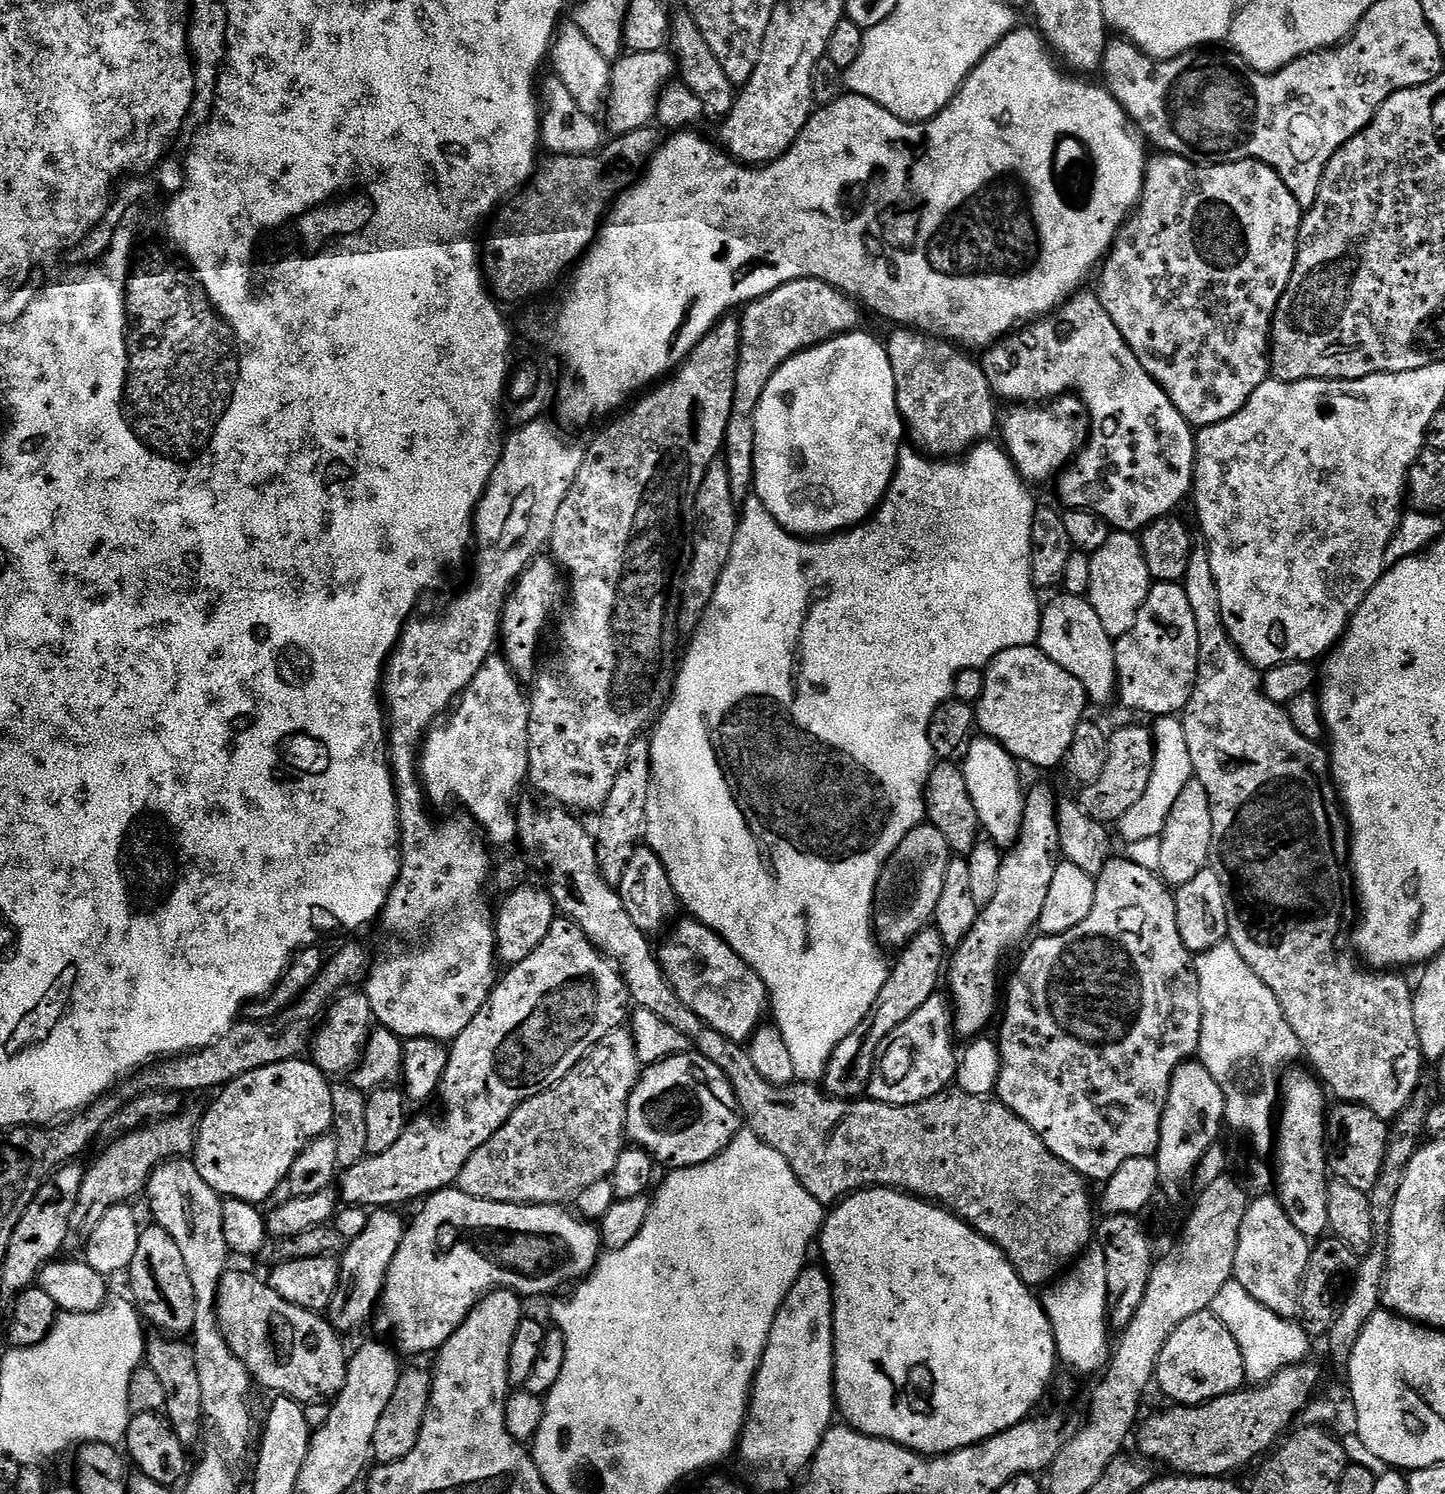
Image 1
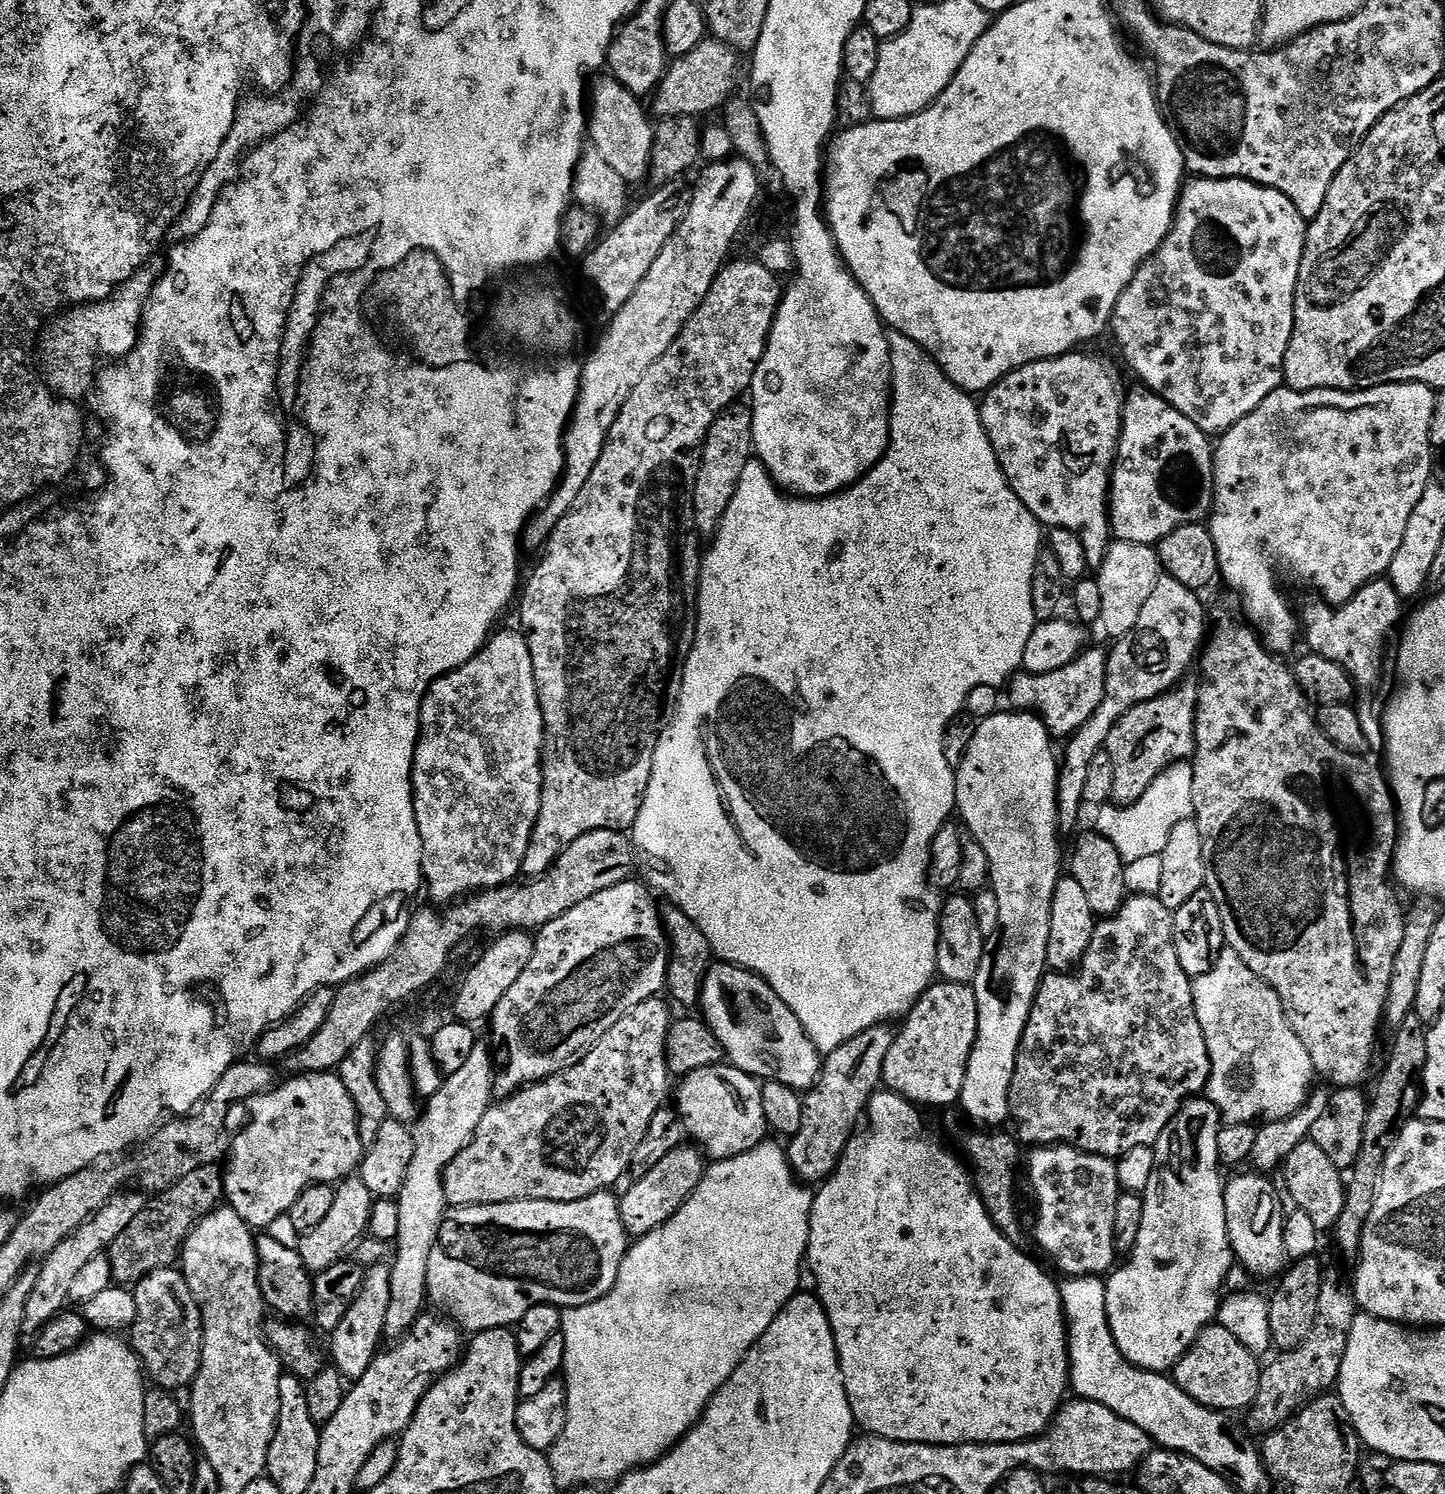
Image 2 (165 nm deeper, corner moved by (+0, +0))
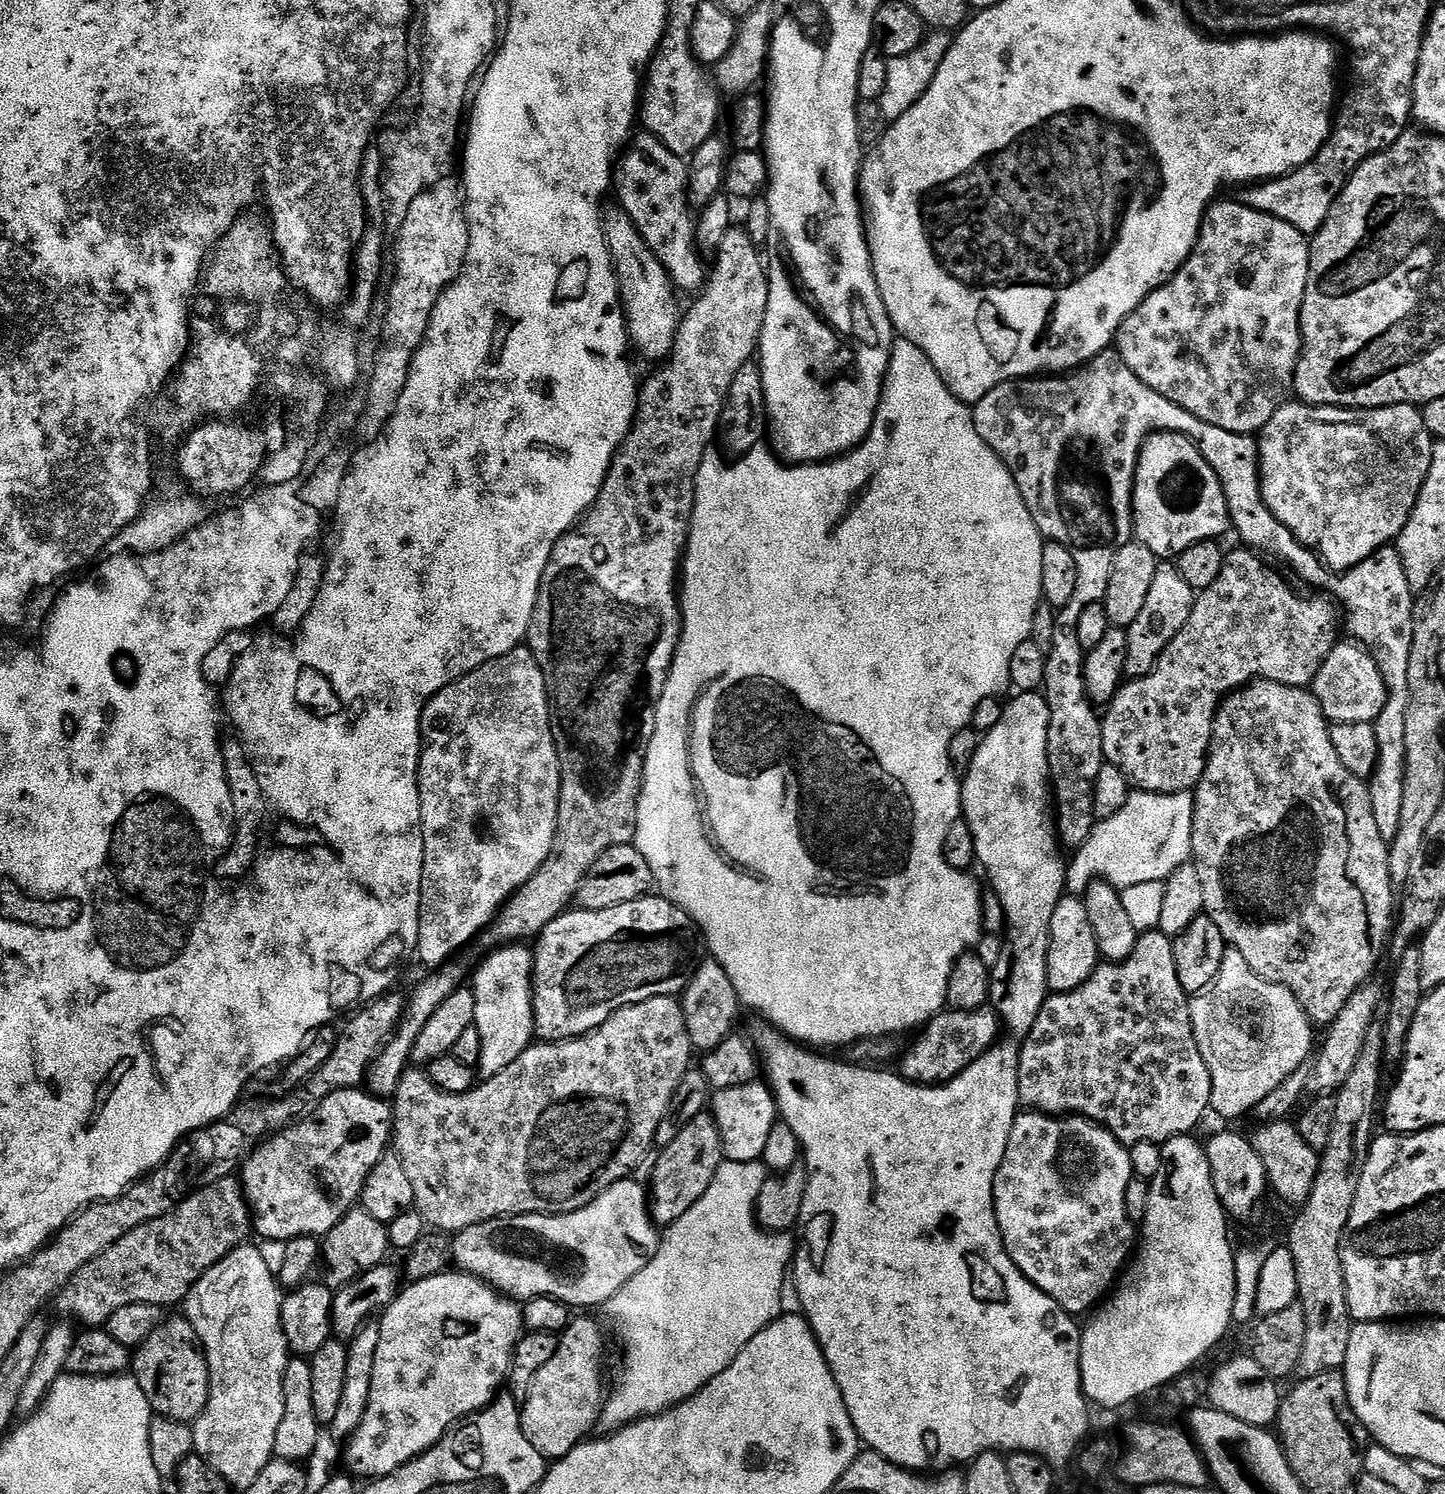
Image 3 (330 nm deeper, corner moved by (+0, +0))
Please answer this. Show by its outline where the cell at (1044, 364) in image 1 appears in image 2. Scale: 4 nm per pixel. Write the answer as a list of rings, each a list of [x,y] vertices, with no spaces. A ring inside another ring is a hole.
[[[1136,386],[1122,400],[1120,445],[1116,447],[1116,462],[1112,465],[1110,481],[1110,523],[1115,539],[1139,544],[1159,544],[1166,534],[1178,526],[1207,521],[1212,514],[1214,498],[1214,444],[1209,433],[1198,430],[1186,414],[1178,414],[1157,392]]]

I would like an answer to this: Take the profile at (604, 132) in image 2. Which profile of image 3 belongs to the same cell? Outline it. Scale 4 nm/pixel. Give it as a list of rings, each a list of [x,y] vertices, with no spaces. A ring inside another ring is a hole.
[[[647,130],[641,131],[641,136],[636,134],[631,137],[626,151],[619,157],[618,167],[614,172],[614,196],[615,192],[620,199],[617,200],[619,205],[634,222],[634,226],[638,226],[638,234],[642,234],[646,246],[650,246],[658,262],[662,262],[673,285],[681,293],[699,293],[706,283],[706,264],[704,268],[703,262],[700,261],[702,252],[696,243],[697,221],[688,203],[688,164],[681,157],[674,155],[658,137],[652,136]]]

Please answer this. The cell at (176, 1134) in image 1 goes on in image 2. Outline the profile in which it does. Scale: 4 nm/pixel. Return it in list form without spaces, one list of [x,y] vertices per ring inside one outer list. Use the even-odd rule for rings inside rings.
[[[139,1191],[127,1192],[111,1196],[78,1231],[70,1234],[70,1238],[58,1242],[51,1254],[44,1257],[34,1278],[34,1290],[30,1290],[30,1299],[26,1301],[26,1318],[22,1322],[25,1337],[36,1337],[46,1322],[69,1307],[70,1285],[77,1280],[79,1272],[94,1258],[105,1255],[112,1247],[114,1238],[118,1238],[118,1234],[122,1234],[122,1230],[126,1230],[126,1226],[130,1226],[138,1214],[142,1214],[146,1206],[146,1200],[143,1200],[145,1197]]]

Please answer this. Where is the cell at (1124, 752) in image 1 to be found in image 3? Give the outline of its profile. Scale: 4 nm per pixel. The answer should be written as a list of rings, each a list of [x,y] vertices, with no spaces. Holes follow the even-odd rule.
[[[1244,546],[1237,549],[1237,552],[1229,551],[1225,555],[1218,582],[1197,595],[1190,618],[1186,618],[1186,626],[1182,626],[1174,642],[1166,646],[1158,658],[1156,669],[1121,684],[1111,704],[1107,705],[1105,712],[1108,713],[1103,713],[1105,761],[1118,766],[1133,789],[1157,792],[1163,796],[1192,792],[1206,770],[1214,718],[1222,698],[1261,678],[1295,688],[1308,688],[1322,662],[1338,643],[1339,636],[1336,635],[1342,632],[1342,616],[1327,595],[1312,590],[1299,592],[1295,588],[1297,585],[1288,584],[1289,577],[1263,555]]]

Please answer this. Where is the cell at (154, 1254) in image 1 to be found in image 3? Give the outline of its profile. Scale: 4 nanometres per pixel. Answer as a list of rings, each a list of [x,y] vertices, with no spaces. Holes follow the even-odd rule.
[[[183,1315],[165,1319],[155,1334],[135,1349],[130,1372],[142,1386],[156,1416],[192,1424],[206,1410],[210,1394],[208,1359],[194,1326]]]

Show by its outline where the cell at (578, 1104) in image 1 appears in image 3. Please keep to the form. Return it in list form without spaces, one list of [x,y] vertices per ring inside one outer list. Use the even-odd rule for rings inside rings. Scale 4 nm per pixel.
[[[659,996],[658,998],[646,998],[646,1002],[638,1002],[626,1006],[622,1010],[615,1012],[606,1022],[602,1022],[602,1026],[598,1026],[594,1030],[587,1032],[585,1036],[576,1036],[572,1040],[550,1040],[547,1042],[533,1042],[528,1045],[528,1049],[522,1054],[518,1054],[518,1058],[514,1058],[514,1062],[510,1062],[510,1066],[506,1066],[506,1070],[502,1070],[498,1074],[487,1077],[483,1082],[477,1083],[469,1092],[462,1094],[450,1094],[443,1092],[438,1086],[434,1086],[434,1082],[428,1076],[427,1071],[420,1066],[409,1066],[402,1074],[402,1082],[398,1082],[398,1090],[392,1105],[392,1139],[395,1155],[402,1158],[402,1166],[406,1169],[406,1175],[410,1177],[410,1187],[414,1189],[414,1205],[415,1211],[421,1212],[424,1216],[424,1223],[429,1229],[435,1230],[437,1233],[455,1234],[466,1230],[470,1226],[478,1226],[487,1220],[494,1220],[497,1216],[521,1216],[522,1214],[542,1214],[543,1216],[557,1216],[563,1212],[573,1212],[582,1206],[586,1206],[590,1202],[594,1202],[594,1198],[598,1198],[598,1194],[602,1194],[602,1190],[606,1190],[610,1186],[614,1186],[614,1182],[629,1179],[633,1175],[632,1172],[644,1159],[648,1156],[648,1151],[653,1151],[656,1135],[658,1134],[658,1126],[668,1116],[674,1098],[674,1090],[678,1090],[678,1082],[682,1082],[682,1078],[693,1067],[694,1049],[690,1042],[690,1030],[686,1030],[686,1018],[684,1017],[683,1003],[675,996]]]

